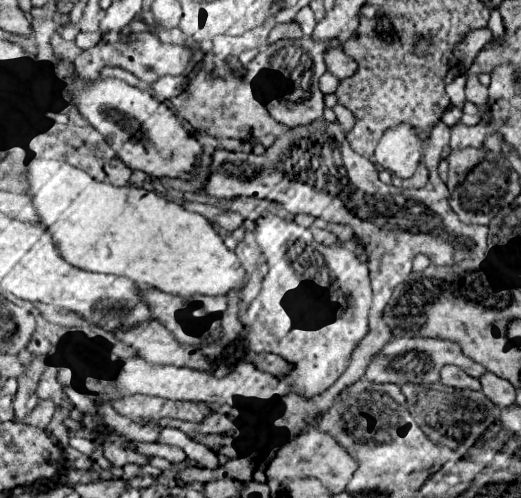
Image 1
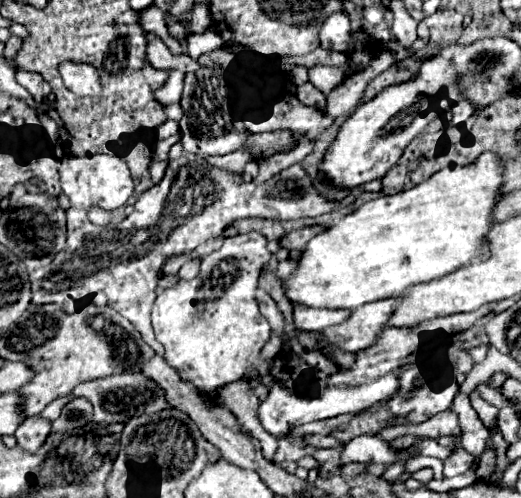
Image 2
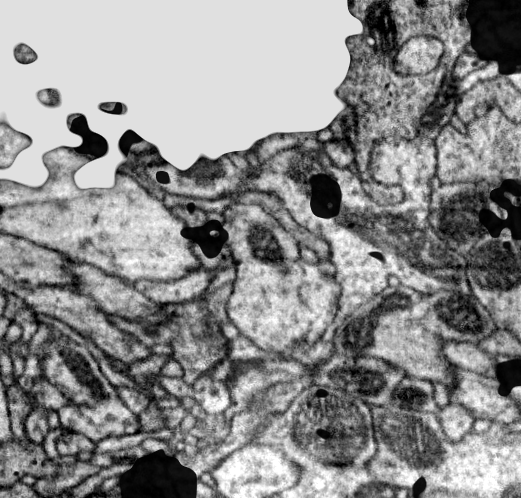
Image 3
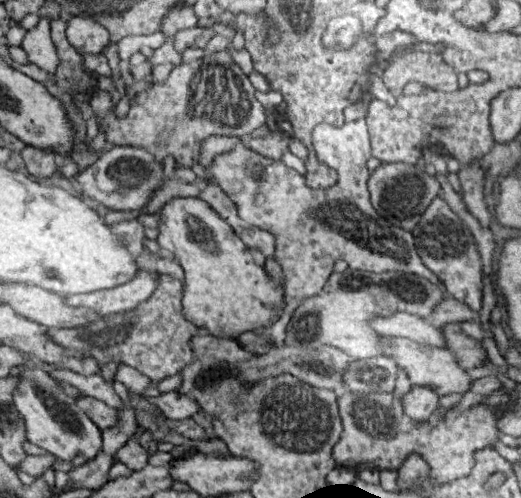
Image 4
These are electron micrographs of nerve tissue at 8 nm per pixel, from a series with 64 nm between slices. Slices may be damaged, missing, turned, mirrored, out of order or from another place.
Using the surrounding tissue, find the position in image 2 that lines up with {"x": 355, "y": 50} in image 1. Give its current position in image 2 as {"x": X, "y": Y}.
{"x": 146, "y": 82}

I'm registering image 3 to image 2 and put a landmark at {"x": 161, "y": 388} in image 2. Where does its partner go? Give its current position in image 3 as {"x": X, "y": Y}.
{"x": 331, "y": 369}

